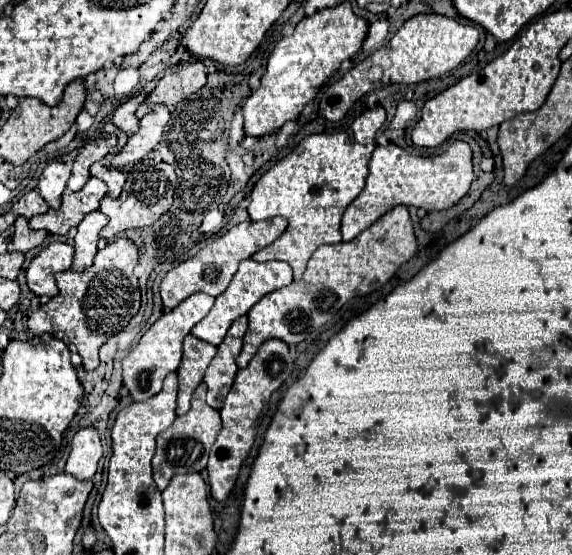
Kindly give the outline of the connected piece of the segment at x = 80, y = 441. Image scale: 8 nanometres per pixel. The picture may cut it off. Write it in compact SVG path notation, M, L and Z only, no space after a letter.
M93 427L79 429L71 443L71 453L65 471L79 481L93 479L97 463L101 459L101 439Z

